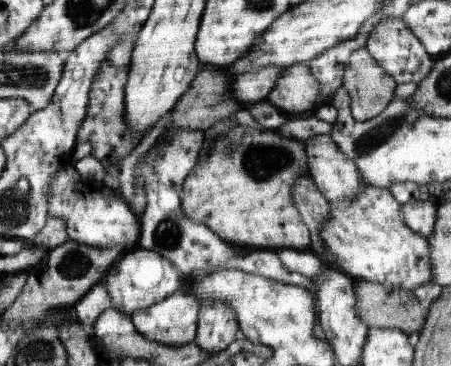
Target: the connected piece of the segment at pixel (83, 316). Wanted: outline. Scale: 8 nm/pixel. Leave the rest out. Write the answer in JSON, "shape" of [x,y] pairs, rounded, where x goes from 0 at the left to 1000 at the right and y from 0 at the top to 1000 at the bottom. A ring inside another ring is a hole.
{"shape":[[[228,765],[202,787],[160,844],[177,885],[188,893],[206,891],[217,866],[246,839],[246,820]]]}

